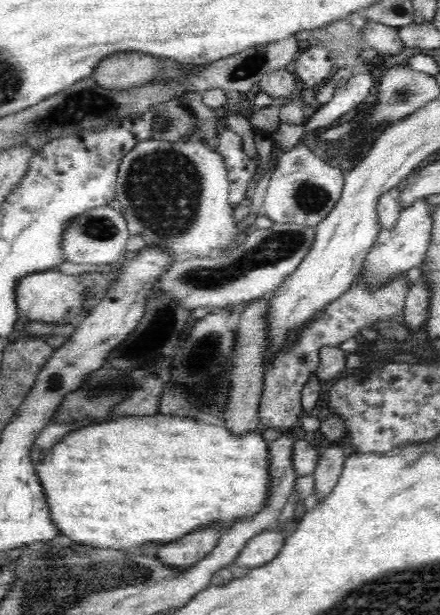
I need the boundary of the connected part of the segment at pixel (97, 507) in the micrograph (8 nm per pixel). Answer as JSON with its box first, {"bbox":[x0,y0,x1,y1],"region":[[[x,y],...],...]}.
{"bbox":[35,414,269,550],"region":[[[160,414],[144,416],[125,416],[114,418],[105,423],[96,423],[66,433],[59,443],[54,444],[49,453],[42,455],[40,463],[35,466],[38,479],[42,482],[45,497],[49,505],[49,515],[57,529],[66,536],[66,541],[82,543],[88,547],[128,550],[143,548],[152,544],[169,544],[180,540],[185,534],[196,529],[206,529],[210,525],[218,525],[224,531],[233,525],[234,521],[242,517],[254,517],[264,509],[269,501],[269,443],[261,434],[250,431],[248,434],[233,434],[224,426],[210,425],[196,422],[191,418],[162,418]]]}

